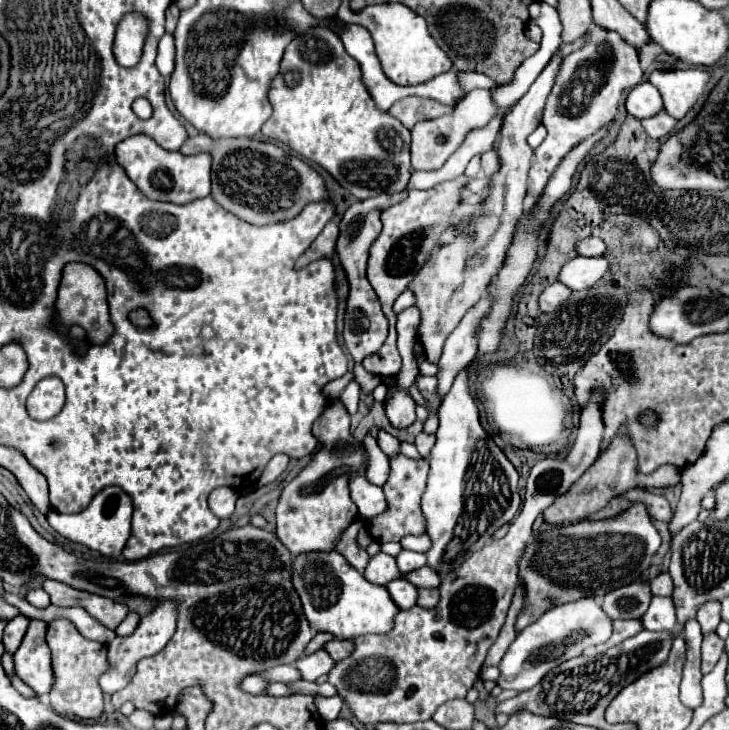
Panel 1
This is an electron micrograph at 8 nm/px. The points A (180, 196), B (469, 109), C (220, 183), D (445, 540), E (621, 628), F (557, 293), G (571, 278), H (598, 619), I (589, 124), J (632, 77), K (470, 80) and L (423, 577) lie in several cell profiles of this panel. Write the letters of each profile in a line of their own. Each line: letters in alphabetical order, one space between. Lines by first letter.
A
B
C
D
E
F
G
H
I J
K
L

